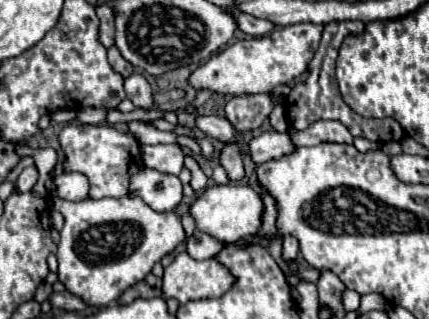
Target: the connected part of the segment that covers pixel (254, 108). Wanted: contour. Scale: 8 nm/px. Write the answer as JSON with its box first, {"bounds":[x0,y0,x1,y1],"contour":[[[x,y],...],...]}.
{"bounds":[224,93,276,139],"contour":[[[262,93],[262,95],[240,95],[240,97],[232,97],[226,107],[224,107],[224,117],[234,125],[234,131],[238,135],[238,139],[244,137],[246,131],[258,129],[262,125],[262,121],[270,115],[272,107],[276,105],[276,101]]]}

